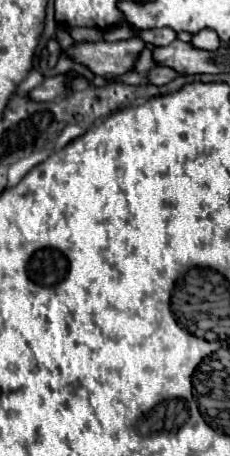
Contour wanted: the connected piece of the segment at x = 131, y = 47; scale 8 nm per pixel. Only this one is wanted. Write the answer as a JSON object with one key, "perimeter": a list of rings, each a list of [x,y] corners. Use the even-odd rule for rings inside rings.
{"perimeter":[[[131,38],[123,42],[97,42],[97,44],[75,44],[67,54],[79,64],[89,66],[89,70],[107,80],[115,80],[135,68],[145,42],[141,38]]]}

